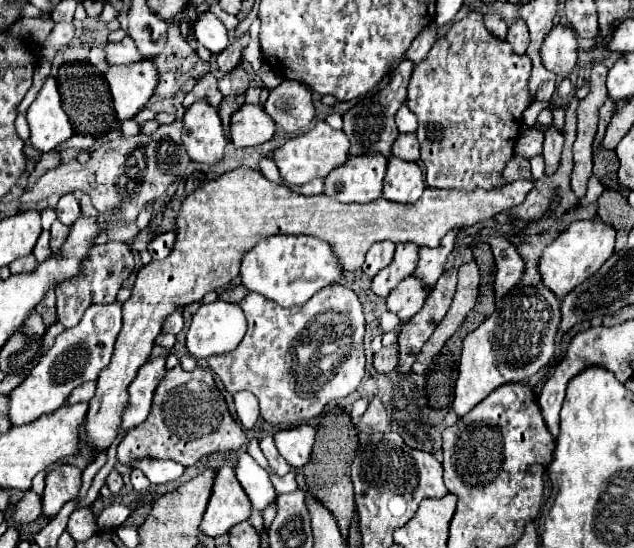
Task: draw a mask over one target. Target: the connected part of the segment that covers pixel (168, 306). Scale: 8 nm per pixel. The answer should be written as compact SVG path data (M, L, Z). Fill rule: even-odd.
M535 156L531 158L531 180L515 180L491 192L425 188L423 196L415 204L395 204L379 198L371 204L347 206L325 194L297 194L287 186L269 182L261 172L245 166L227 172L217 180L205 182L191 196L187 196L181 206L173 252L165 260L151 262L139 270L133 296L123 304L123 328L115 344L113 360L99 376L97 392L89 402L87 444L95 454L113 444L121 414L127 406L127 388L137 370L151 358L155 338L161 332L161 322L175 310L175 306L199 302L207 292L229 284L239 274L243 254L247 254L247 250L251 250L261 238L275 234L315 236L331 246L343 272L355 272L361 270L365 254L375 242L413 242L417 246L435 248L449 230L469 228L497 216L503 210L519 206L535 186L533 182L543 176L543 168L543 156Z

